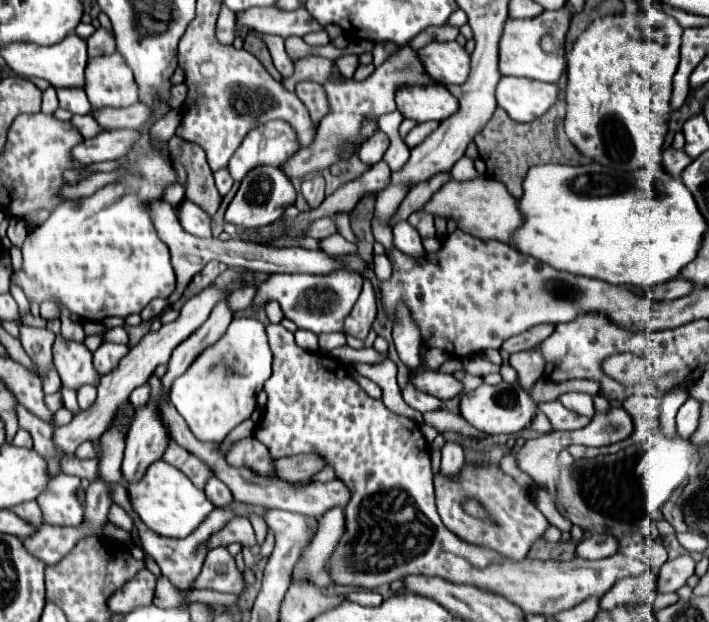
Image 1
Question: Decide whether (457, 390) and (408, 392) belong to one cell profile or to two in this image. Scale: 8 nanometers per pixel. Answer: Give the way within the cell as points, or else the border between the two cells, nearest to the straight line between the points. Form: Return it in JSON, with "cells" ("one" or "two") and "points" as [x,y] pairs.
{"cells":"two","points":[[410,380],[412,381],[412,384],[415,387],[417,387],[417,389],[420,389],[425,393],[430,393],[431,395],[438,397],[443,402]]}

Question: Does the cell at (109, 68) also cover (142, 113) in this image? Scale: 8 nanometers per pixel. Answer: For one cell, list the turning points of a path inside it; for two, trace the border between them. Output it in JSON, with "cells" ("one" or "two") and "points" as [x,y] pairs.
{"cells":"two","points":[[92,110],[97,110],[105,107],[128,107],[133,106],[138,102]]}

